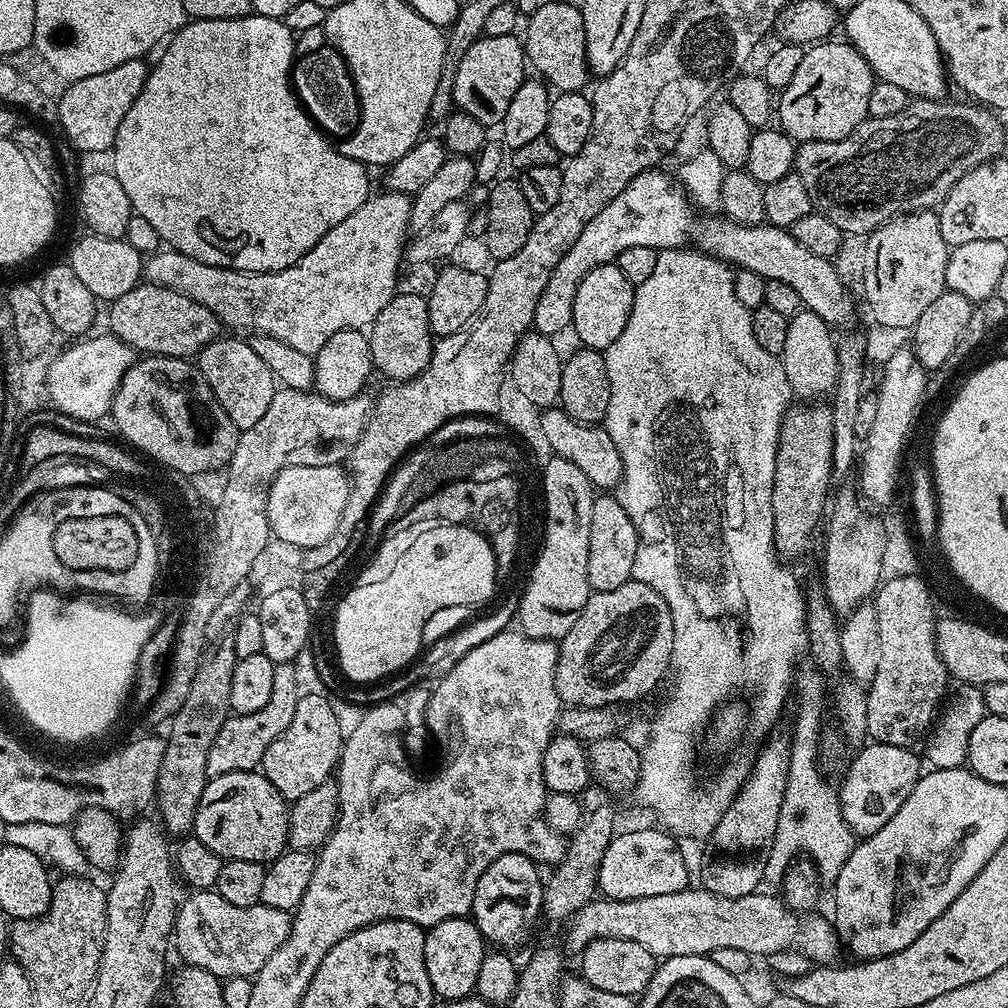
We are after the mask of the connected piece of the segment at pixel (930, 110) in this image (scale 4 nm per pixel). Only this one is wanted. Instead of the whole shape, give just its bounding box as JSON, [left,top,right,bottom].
[796,98,1004,238]

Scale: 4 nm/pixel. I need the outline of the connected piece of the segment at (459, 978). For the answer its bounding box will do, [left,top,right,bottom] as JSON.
[423,916,486,1001]

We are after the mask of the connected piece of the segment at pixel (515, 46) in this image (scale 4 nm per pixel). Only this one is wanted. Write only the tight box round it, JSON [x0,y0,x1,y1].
[453,35,526,126]

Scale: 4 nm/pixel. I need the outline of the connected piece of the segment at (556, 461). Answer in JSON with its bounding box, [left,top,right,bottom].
[518,455,597,640]

